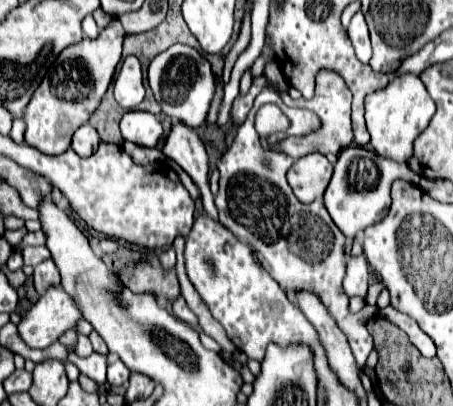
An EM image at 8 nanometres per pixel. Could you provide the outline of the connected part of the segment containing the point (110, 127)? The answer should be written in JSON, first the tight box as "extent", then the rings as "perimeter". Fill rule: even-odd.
{"extent":[89,96,123,144],"perimeter":[[[105,96],[103,102],[101,102],[99,112],[95,110],[95,114],[91,114],[89,124],[99,132],[101,140],[121,144],[121,142],[123,142],[121,132],[119,132],[119,120],[121,120],[121,118],[123,118],[121,106],[119,106],[113,98]]]}

